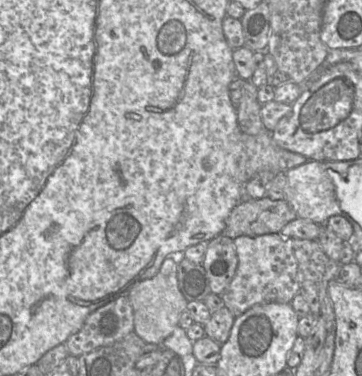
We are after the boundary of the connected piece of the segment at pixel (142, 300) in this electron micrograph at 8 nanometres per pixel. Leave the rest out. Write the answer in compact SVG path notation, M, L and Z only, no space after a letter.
M165 258L159 272L152 278L136 282L128 290L127 296L133 309L134 332L146 343L162 347L162 342L179 325L180 316L188 304L178 286L177 264L174 259Z

